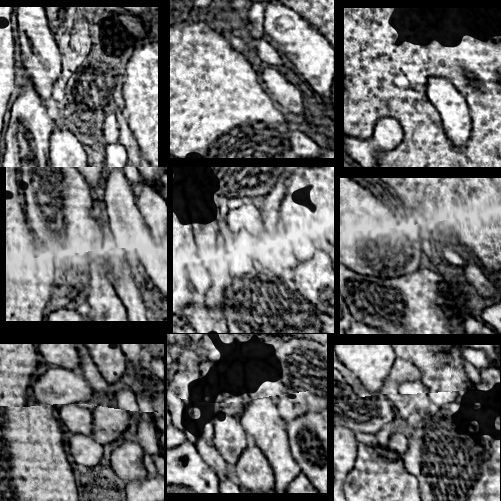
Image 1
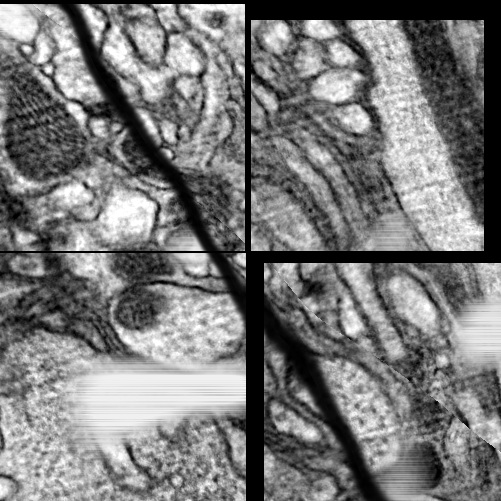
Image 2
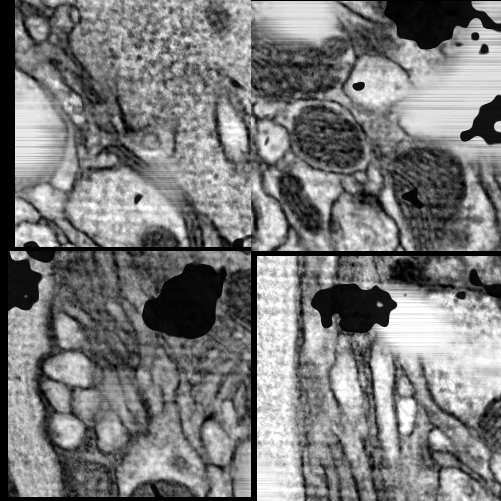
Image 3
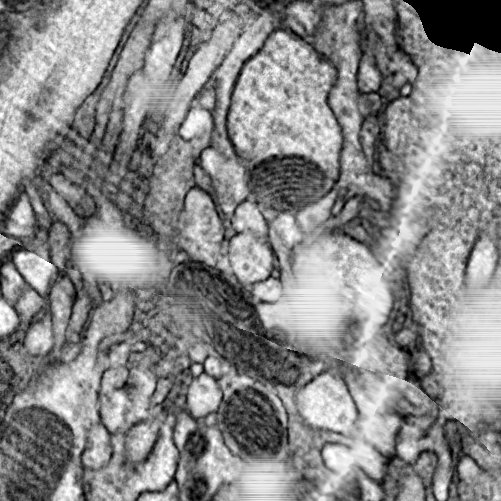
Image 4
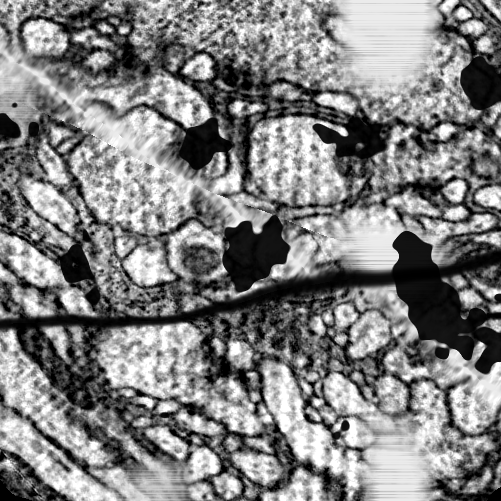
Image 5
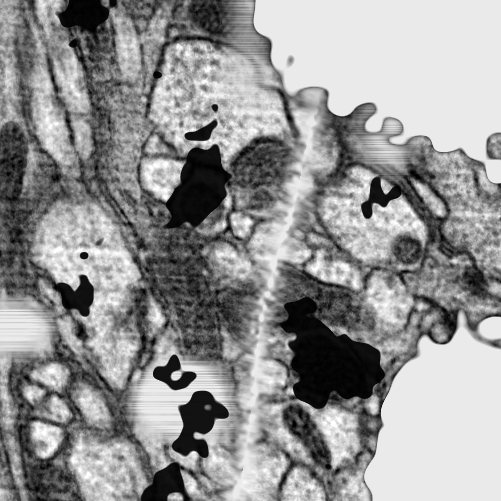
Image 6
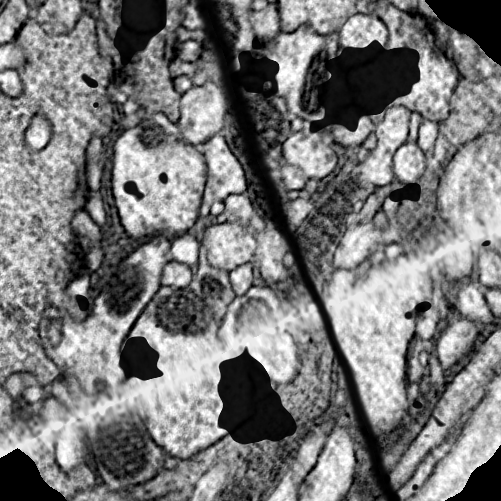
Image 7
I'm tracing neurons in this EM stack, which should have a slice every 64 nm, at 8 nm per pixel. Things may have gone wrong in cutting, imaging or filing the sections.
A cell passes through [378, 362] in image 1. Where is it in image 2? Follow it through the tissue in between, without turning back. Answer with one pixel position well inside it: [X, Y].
[126, 217]

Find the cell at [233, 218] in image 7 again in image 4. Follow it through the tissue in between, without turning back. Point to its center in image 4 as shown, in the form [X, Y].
[270, 290]

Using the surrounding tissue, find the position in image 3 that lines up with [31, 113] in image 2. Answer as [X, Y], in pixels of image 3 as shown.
[431, 218]

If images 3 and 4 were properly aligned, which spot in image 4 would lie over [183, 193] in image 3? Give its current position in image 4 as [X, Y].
[409, 277]

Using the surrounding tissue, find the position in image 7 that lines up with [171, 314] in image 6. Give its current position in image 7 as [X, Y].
[327, 271]

